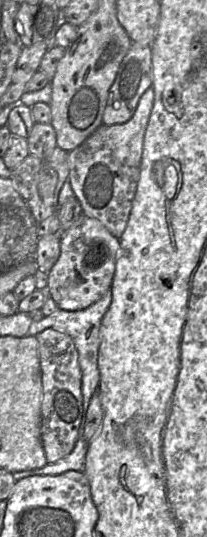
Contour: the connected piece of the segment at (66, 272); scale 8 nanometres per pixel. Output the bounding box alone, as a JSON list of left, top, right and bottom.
[47,215,120,311]

